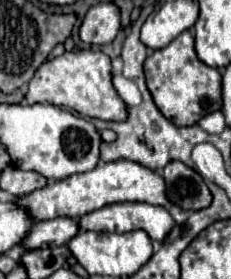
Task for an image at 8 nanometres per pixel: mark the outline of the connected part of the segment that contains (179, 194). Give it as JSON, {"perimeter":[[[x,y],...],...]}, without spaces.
{"perimeter":[[[170,162],[164,168],[166,196],[172,204],[184,210],[202,210],[212,202],[212,194],[204,182],[204,178],[190,166],[182,162]]]}

